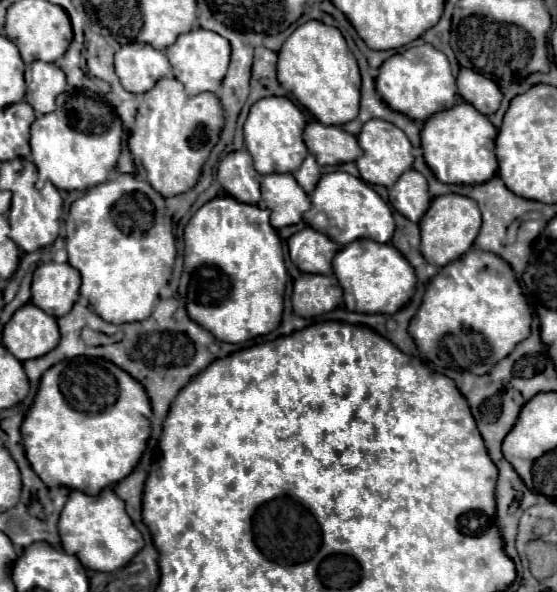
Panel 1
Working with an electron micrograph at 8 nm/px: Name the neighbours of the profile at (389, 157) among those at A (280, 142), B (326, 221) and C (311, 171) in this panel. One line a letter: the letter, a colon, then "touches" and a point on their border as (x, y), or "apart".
A: apart
B: touches (365, 181)
C: apart

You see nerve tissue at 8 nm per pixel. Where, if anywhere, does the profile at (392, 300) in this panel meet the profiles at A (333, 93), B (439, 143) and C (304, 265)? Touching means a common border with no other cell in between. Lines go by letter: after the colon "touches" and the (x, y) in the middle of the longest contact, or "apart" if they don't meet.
A: apart
B: apart
C: touches (332, 260)

